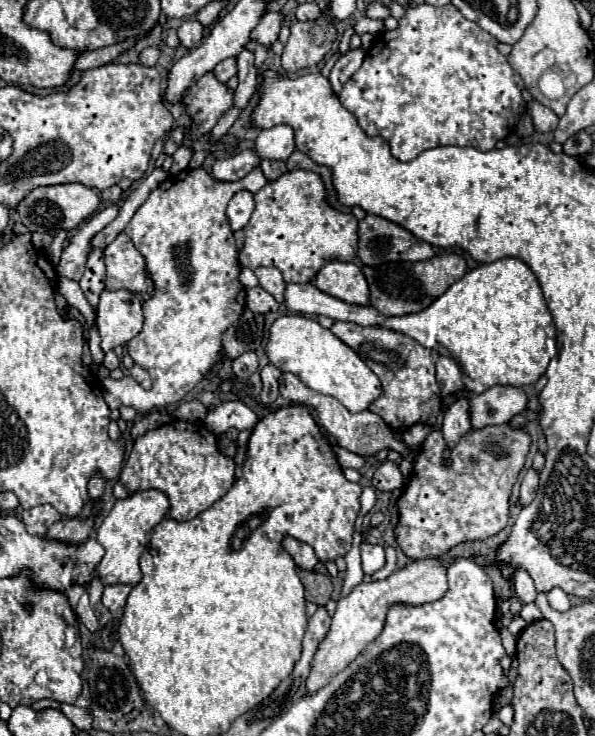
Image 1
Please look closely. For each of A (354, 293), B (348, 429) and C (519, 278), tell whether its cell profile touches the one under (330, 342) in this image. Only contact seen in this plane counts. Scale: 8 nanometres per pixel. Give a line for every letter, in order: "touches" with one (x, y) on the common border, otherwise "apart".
A: apart
B: touches (322, 393)
C: touches (304, 314)

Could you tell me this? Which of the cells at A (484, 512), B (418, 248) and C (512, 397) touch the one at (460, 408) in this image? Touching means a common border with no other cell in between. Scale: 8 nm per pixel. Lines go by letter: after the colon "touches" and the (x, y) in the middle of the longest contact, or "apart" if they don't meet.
A: touches (456, 443)
B: apart
C: touches (469, 412)

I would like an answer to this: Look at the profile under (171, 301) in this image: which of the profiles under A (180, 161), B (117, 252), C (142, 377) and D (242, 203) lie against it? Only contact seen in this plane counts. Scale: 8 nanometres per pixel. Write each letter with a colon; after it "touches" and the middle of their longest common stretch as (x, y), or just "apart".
A: touches (178, 172)
B: touches (142, 256)
C: touches (138, 383)
D: touches (228, 203)

